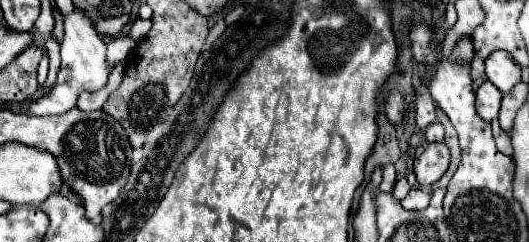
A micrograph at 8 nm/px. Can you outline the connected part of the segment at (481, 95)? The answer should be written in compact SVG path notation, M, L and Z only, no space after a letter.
M484 81L478 87L478 91L476 91L476 111L484 121L492 121L492 119L498 117L500 101L502 101L502 93L490 81Z

